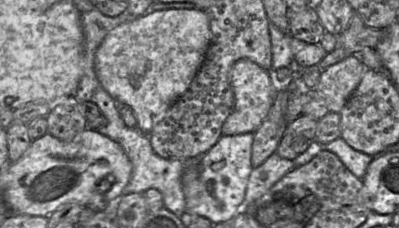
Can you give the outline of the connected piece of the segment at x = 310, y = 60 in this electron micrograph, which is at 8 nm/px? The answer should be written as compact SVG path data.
M269 22L272 51L271 71L297 64L303 69L318 65L327 52L320 44L309 44L284 33Z

